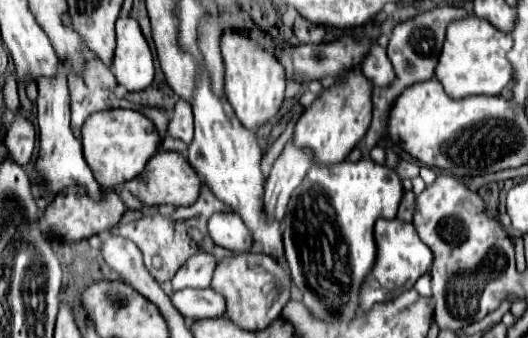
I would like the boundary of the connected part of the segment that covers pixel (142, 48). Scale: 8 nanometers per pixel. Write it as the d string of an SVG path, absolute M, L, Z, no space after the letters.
M134 17L116 21L116 53L112 73L128 91L142 91L154 79L154 57Z

